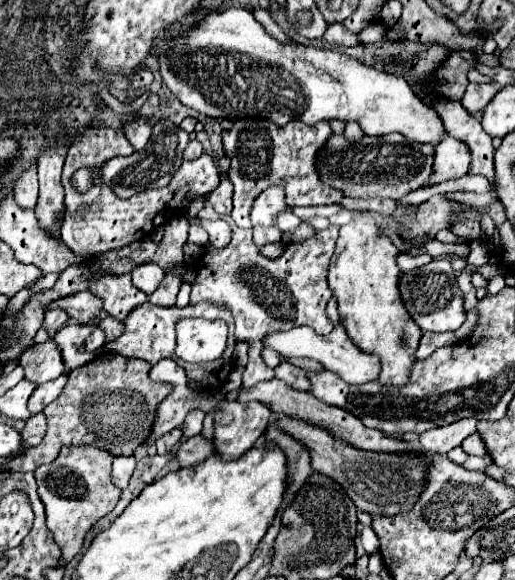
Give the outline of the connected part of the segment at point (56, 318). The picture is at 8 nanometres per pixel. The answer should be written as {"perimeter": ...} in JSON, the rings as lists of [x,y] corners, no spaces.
{"perimeter":[[[49,309],[49,311],[45,313],[45,321],[43,321],[43,325],[49,329],[49,335],[53,337],[53,335],[55,335],[67,321],[69,321],[69,315],[67,315],[65,311]]]}

